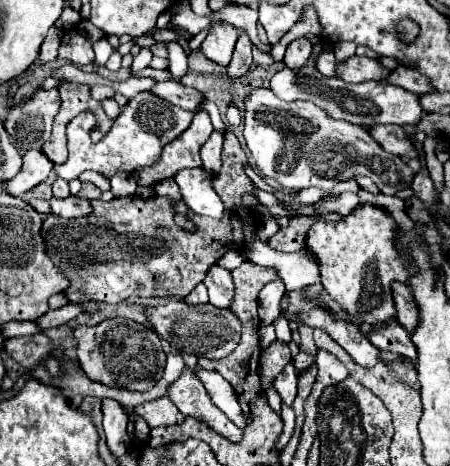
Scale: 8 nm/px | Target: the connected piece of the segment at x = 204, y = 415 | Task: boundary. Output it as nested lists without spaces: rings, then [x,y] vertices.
[[[186,368],[182,372],[182,376],[170,386],[168,390],[168,398],[176,404],[176,408],[184,414],[184,416],[192,416],[198,418],[200,422],[204,422],[210,430],[214,430],[216,434],[224,436],[226,440],[238,444],[242,442],[242,430],[238,426],[234,426],[234,422],[220,412],[210,396],[206,394],[202,382]]]

